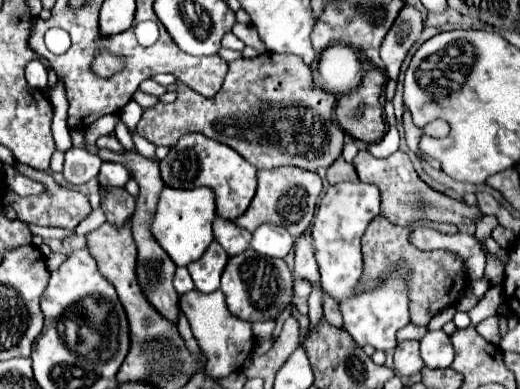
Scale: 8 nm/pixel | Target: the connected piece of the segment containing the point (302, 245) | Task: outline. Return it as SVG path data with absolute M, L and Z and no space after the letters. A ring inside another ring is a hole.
M304 233L302 237L298 237L292 275L294 275L294 279L304 279L310 285L320 285L320 273L318 273L318 265L316 265L314 249L312 249L310 241L312 241L310 233Z

